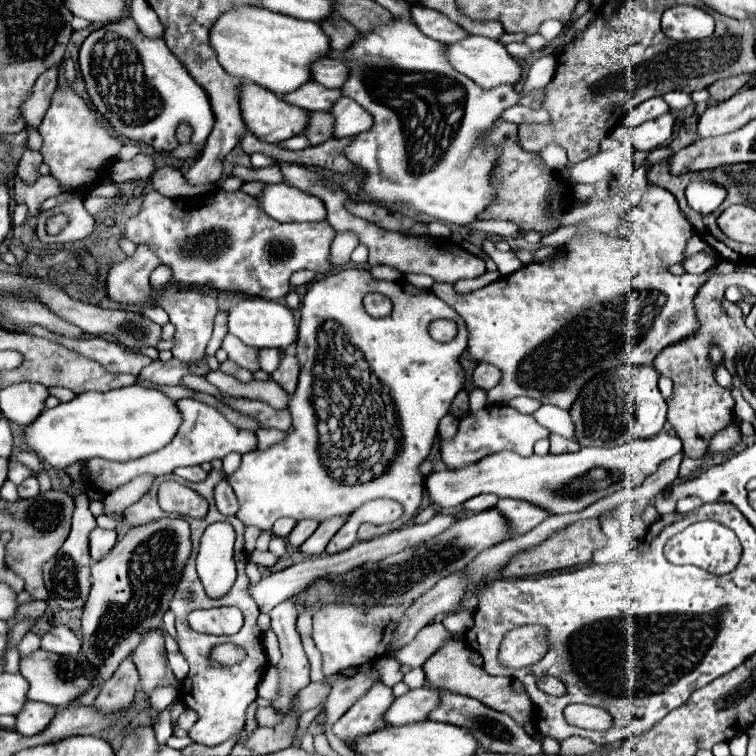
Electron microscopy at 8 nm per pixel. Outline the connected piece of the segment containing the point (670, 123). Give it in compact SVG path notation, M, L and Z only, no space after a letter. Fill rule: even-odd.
M666 113L654 121L638 125L632 131L632 145L636 147L636 151L652 151L656 147L668 145L672 137L674 137L674 117Z

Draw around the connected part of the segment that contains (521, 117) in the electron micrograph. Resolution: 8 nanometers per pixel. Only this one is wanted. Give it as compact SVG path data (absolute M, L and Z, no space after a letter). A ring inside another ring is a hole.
M514 105L510 109L506 109L502 113L502 119L506 121L512 121L512 123L548 123L550 115L546 109L530 109L530 107L522 107L522 105Z

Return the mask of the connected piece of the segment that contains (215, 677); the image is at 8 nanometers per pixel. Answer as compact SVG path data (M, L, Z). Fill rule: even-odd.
M234 527L236 535L238 535L238 579L234 583L234 589L230 589L228 595L224 595L222 599L210 599L204 591L198 591L198 585L194 585L190 589L190 583L198 583L196 577L196 567L194 567L194 551L184 567L184 575L182 581L174 593L174 599L170 601L170 611L176 615L176 631L178 631L178 645L180 645L180 653L186 657L186 661L190 663L190 671L188 677L182 681L180 685L180 701L184 701L184 705L192 711L198 713L198 721L194 723L194 727L190 729L190 737L196 743L202 745L220 745L224 741L228 741L230 737L238 735L244 727L246 721L246 709L248 705L256 699L256 687L260 683L260 677L266 669L266 655L260 643L260 629L256 625L256 619L260 615L258 605L254 603L254 599L246 593L246 585L248 585L248 577L244 573L244 567L248 563L248 555L244 551L244 527ZM222 605L234 605L244 613L244 625L236 635L230 637L216 637L216 635L202 635L198 631L194 631L188 625L188 613L194 609L204 609L204 607L222 607ZM226 641L232 641L234 645L240 645L246 651L246 659L240 661L238 665L218 665L216 661L212 661L210 653L216 645L222 645Z

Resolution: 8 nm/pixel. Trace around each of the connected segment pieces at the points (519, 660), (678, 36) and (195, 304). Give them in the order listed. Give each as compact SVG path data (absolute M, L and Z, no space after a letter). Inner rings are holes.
M524 625L512 629L500 645L500 663L506 667L526 667L546 655L546 635L538 625Z
M676 5L662 15L664 33L675 41L700 40L710 37L715 25L712 15L702 9Z
M164 289L156 297L156 303L168 313L170 323L176 325L176 335L174 335L176 345L172 347L174 359L196 367L202 361L204 349L206 349L210 335L212 335L212 323L218 313L216 299L210 295L202 295L196 289Z

